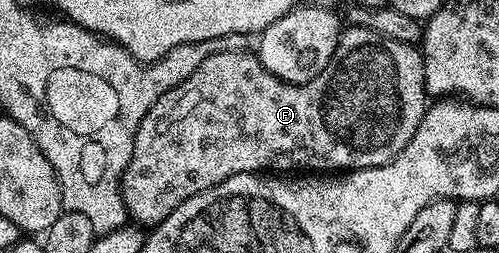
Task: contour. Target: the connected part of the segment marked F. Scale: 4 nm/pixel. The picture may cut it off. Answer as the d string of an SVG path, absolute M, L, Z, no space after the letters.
M350 26L341 31L338 39L338 47L324 72L312 80L308 80L302 86L291 82L280 80L272 76L262 67L257 53L243 52L240 50L229 50L228 52L216 52L208 56L176 88L164 92L156 100L154 107L144 116L140 128L134 137L132 156L128 160L128 168L122 174L122 199L126 205L127 215L139 227L153 228L161 224L171 212L184 200L220 184L237 174L257 174L259 172L349 172L351 170L363 170L373 166L384 166L393 160L397 154L412 140L420 120L426 115L428 95L426 93L426 81L424 80L424 64L422 63L422 52L417 45L409 46L400 40L392 40L380 36L371 30L365 30L359 26Z

